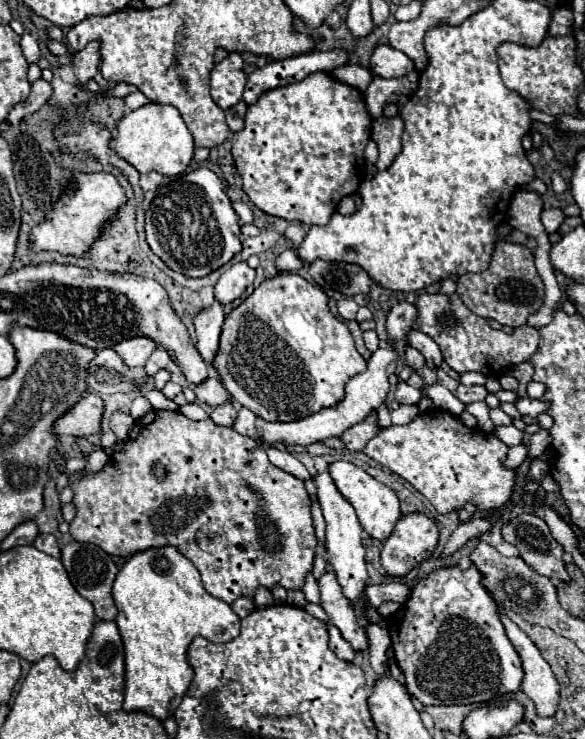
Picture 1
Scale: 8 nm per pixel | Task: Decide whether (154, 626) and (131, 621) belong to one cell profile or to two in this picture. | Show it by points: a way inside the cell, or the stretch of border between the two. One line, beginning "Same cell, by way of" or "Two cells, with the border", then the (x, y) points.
Same cell, by way of (143, 621)

